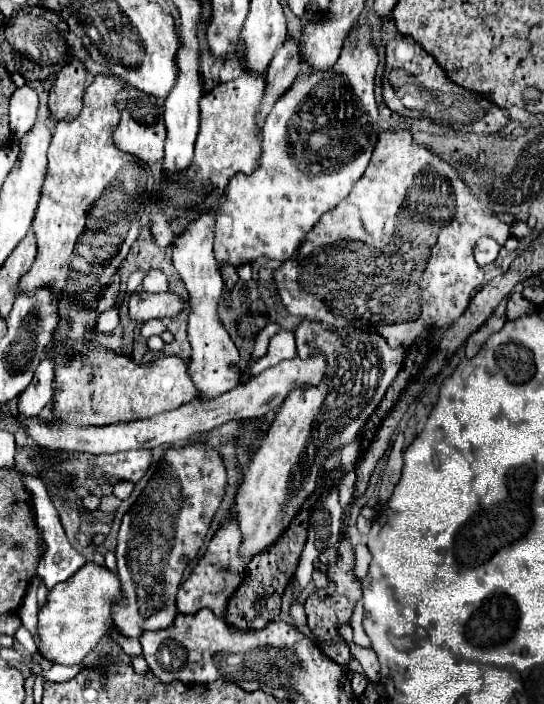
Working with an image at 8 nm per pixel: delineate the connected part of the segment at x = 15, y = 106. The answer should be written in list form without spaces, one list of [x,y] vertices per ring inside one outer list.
[[[18,87],[10,99],[10,131],[14,141],[20,143],[22,135],[32,129],[38,113],[38,95],[32,87]]]

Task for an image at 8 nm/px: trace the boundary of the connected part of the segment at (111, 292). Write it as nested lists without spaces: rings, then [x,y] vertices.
[[[118,273],[114,275],[114,279],[112,279],[112,283],[110,283],[110,287],[102,293],[102,297],[100,297],[100,303],[98,303],[98,313],[102,313],[102,311],[106,311],[106,309],[110,309],[110,307],[114,307],[116,305],[116,297],[118,297]]]

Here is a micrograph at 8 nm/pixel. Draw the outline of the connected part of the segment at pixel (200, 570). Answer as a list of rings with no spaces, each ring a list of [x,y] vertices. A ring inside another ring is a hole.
[[[226,521],[210,541],[204,557],[198,561],[190,577],[180,585],[178,595],[176,595],[176,609],[178,613],[196,613],[200,609],[210,609],[216,617],[224,617],[228,599],[236,591],[244,569],[246,569],[246,559],[238,557],[238,547],[240,547],[240,529],[234,521]]]

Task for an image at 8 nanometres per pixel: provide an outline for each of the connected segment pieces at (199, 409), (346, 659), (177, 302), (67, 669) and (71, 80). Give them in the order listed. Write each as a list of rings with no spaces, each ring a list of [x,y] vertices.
[[[312,351],[308,359],[292,357],[284,359],[278,365],[262,371],[260,375],[254,375],[246,385],[238,385],[232,391],[210,399],[210,401],[190,401],[184,407],[178,407],[174,411],[166,411],[160,415],[154,415],[152,419],[144,421],[130,421],[130,423],[118,423],[112,427],[46,427],[42,421],[28,419],[22,429],[34,439],[36,445],[48,447],[48,449],[66,449],[66,451],[86,451],[92,455],[100,453],[118,453],[118,451],[130,451],[130,449],[154,449],[166,443],[186,441],[198,433],[210,431],[218,425],[224,425],[232,419],[258,419],[264,415],[274,415],[286,395],[296,387],[312,387],[324,379],[326,371],[326,359],[324,353]]]
[[[350,507],[344,509],[344,515],[342,515],[342,539],[338,543],[338,557],[336,557],[336,563],[330,563],[328,565],[328,571],[326,571],[326,577],[328,577],[328,587],[320,587],[316,589],[304,603],[306,607],[306,617],[308,617],[308,627],[314,635],[314,641],[318,643],[318,647],[324,651],[324,655],[328,655],[332,661],[336,661],[338,665],[348,665],[354,657],[350,653],[350,647],[348,643],[344,641],[344,637],[340,635],[338,627],[344,625],[344,623],[350,623],[350,617],[352,617],[352,609],[354,605],[362,599],[362,587],[360,587],[360,581],[356,579],[354,575],[354,547],[348,539],[348,519],[350,519]]]
[[[132,293],[128,303],[128,313],[134,321],[148,321],[148,319],[164,319],[178,315],[182,311],[182,299],[176,293]]]
[[[52,665],[48,671],[42,673],[46,681],[69,681],[76,676],[76,673],[82,671],[82,665]]]
[[[72,61],[58,73],[58,79],[54,81],[48,99],[50,121],[58,123],[64,119],[74,119],[80,113],[84,81],[86,81],[86,71],[78,61]]]

